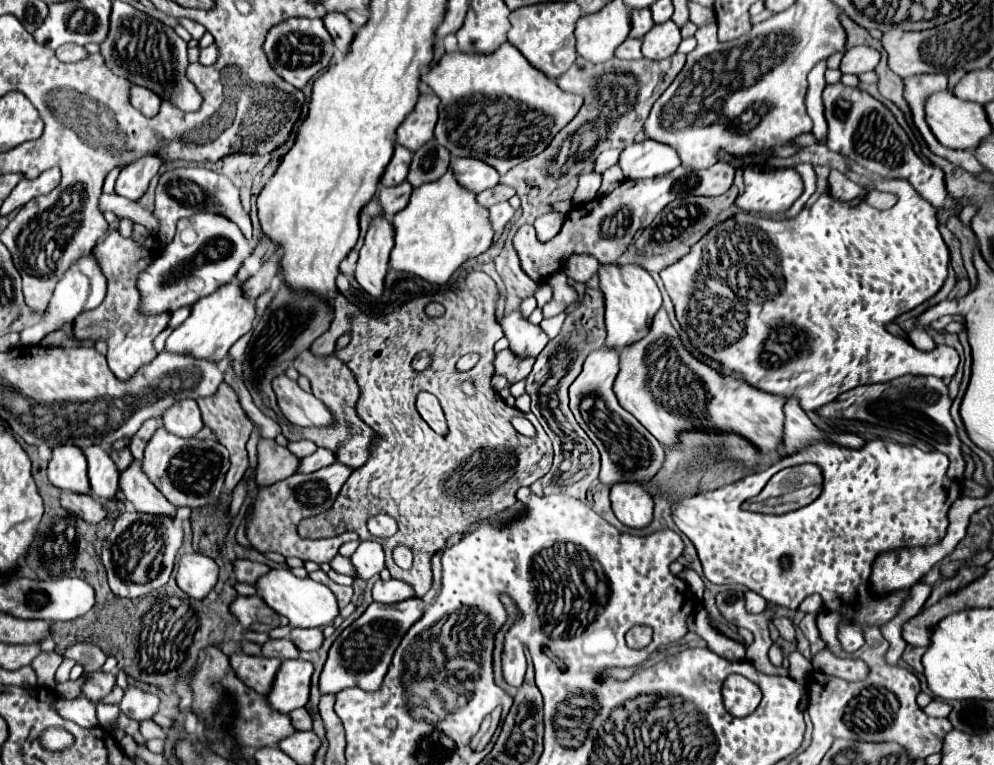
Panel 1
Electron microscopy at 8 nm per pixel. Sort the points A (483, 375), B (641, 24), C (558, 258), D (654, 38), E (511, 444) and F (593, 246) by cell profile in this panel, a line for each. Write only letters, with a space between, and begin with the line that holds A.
A E
B
C F
D

